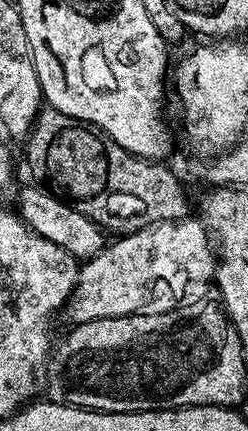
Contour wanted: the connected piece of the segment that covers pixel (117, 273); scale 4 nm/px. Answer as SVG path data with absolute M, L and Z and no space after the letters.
M187 217L174 222L148 225L138 232L115 238L99 255L94 255L79 266L78 283L64 308L64 315L74 325L129 315L162 315L165 311L174 310L190 297L185 295L192 294L194 287L209 279L211 282L215 275L216 251L212 246L212 236L201 218Z

